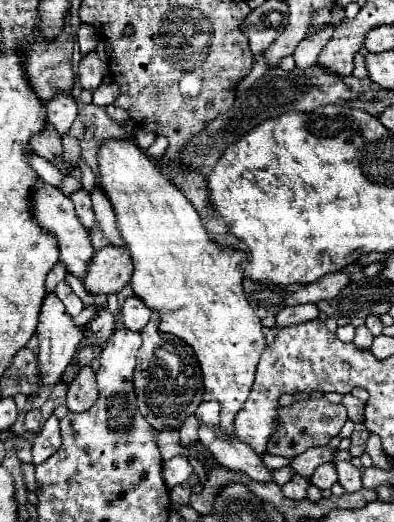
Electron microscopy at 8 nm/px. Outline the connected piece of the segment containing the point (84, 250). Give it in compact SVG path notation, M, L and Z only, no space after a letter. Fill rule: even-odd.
M42 181L38 185L38 191L34 193L32 205L34 205L34 219L38 221L38 225L42 225L42 229L46 229L58 237L60 261L66 263L68 271L82 281L82 277L86 277L86 265L88 265L90 257L94 257L94 245L92 245L90 231L76 217L72 201L66 195L62 195L58 189L54 189L52 185Z

